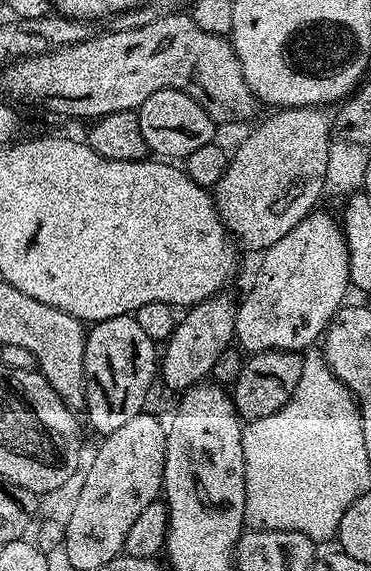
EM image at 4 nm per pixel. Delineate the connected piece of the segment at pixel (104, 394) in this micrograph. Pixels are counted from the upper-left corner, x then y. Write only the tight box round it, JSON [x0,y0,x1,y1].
[84,314,160,437]

